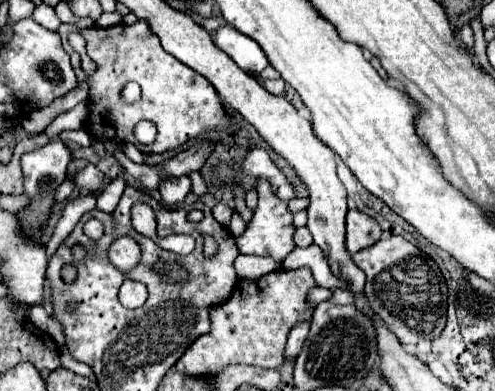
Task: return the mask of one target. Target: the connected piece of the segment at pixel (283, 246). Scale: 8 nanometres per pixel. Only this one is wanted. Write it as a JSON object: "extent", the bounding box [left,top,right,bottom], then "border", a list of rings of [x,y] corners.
{"extent":[234,179,296,263],"border":[[[266,179],[256,181],[256,191],[258,191],[258,205],[254,209],[254,217],[248,223],[246,231],[240,237],[234,237],[234,243],[242,255],[272,257],[278,263],[282,263],[282,259],[294,249],[294,241],[292,240],[292,235],[296,231],[294,223],[292,223],[294,215],[288,209],[288,201],[278,199],[274,195],[274,189],[270,187],[270,183],[266,183]]]}

